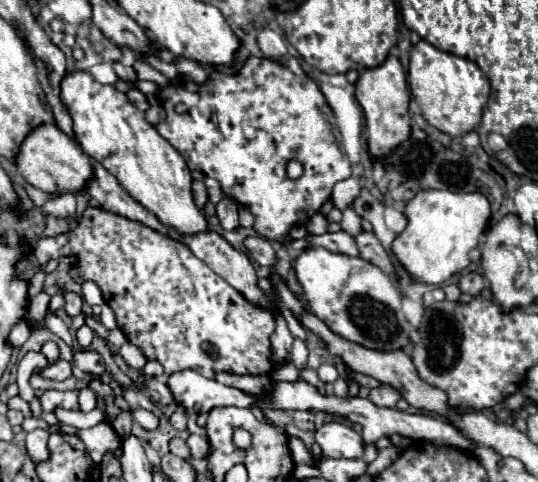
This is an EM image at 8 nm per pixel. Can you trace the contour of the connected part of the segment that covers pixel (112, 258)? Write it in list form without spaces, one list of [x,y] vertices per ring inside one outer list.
[[[88,207],[88,209],[84,211],[84,215],[82,215],[78,227],[76,227],[74,231],[68,231],[68,233],[58,235],[58,237],[42,237],[42,239],[38,239],[38,241],[34,243],[34,255],[36,255],[36,259],[38,259],[40,265],[46,265],[50,259],[74,257],[76,263],[70,267],[72,279],[74,279],[76,283],[92,281],[92,283],[96,283],[96,285],[100,287],[102,297],[104,297],[106,305],[114,311],[116,321],[118,321],[118,327],[122,329],[122,333],[126,335],[126,339],[128,339],[132,345],[136,345],[136,347],[146,355],[146,359],[154,359],[154,361],[158,361],[158,363],[162,363],[166,375],[172,375],[172,373],[184,371],[184,369],[192,369],[192,371],[196,371],[196,373],[200,373],[200,375],[204,375],[204,377],[212,377],[214,373],[220,373],[220,371],[236,373],[236,375],[246,375],[246,373],[250,373],[250,375],[266,375],[266,373],[270,373],[270,371],[276,369],[274,363],[270,361],[270,335],[272,335],[272,331],[274,331],[274,315],[272,315],[270,311],[266,311],[266,309],[260,309],[260,307],[248,303],[234,287],[230,287],[230,285],[228,285],[222,277],[218,277],[204,261],[200,261],[184,243],[180,243],[180,241],[176,241],[176,239],[172,239],[172,237],[168,237],[168,235],[164,235],[164,233],[160,233],[160,231],[156,231],[156,229],[146,227],[146,225],[140,223],[140,221],[132,221],[132,219],[128,219],[128,217],[116,215],[116,213],[106,211],[106,209],[100,209],[100,207],[96,207],[96,209],[90,209],[90,207]]]

